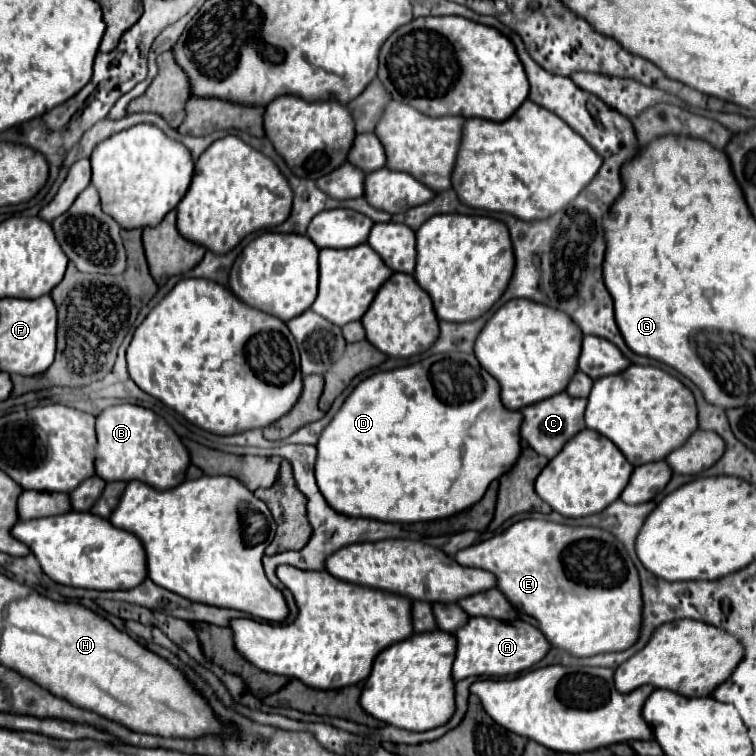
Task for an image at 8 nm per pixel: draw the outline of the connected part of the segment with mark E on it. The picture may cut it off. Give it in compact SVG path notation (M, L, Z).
M522 519L492 539L458 551L454 559L464 567L478 567L496 575L496 587L512 603L518 617L522 621L534 623L546 635L552 647L564 649L572 657L592 657L598 653L624 651L638 639L642 621L638 571L622 543L604 529Z

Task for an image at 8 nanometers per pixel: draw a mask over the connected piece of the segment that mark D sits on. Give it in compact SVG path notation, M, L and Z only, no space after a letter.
M442 353L442 355L430 355L414 365L406 365L400 369L392 371L382 371L374 373L368 379L360 381L354 391L346 397L344 405L340 411L334 415L330 425L322 431L320 441L316 443L318 457L316 457L316 481L320 487L320 493L324 495L326 503L348 517L370 517L378 521L392 521L392 523L418 523L418 521L434 521L434 519L444 519L452 517L474 503L482 499L486 493L488 485L504 475L518 459L520 455L520 423L522 423L522 413L520 411L508 411L502 401L500 401L500 385L498 381L488 375L476 357L472 353Z

